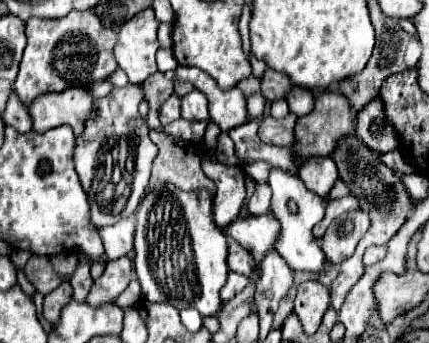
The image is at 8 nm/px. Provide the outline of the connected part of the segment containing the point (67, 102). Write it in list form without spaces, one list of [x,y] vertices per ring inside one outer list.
[[[66,88],[66,92],[50,92],[28,104],[34,132],[46,132],[60,124],[70,124],[80,134],[84,122],[94,110],[94,98],[84,88]]]

